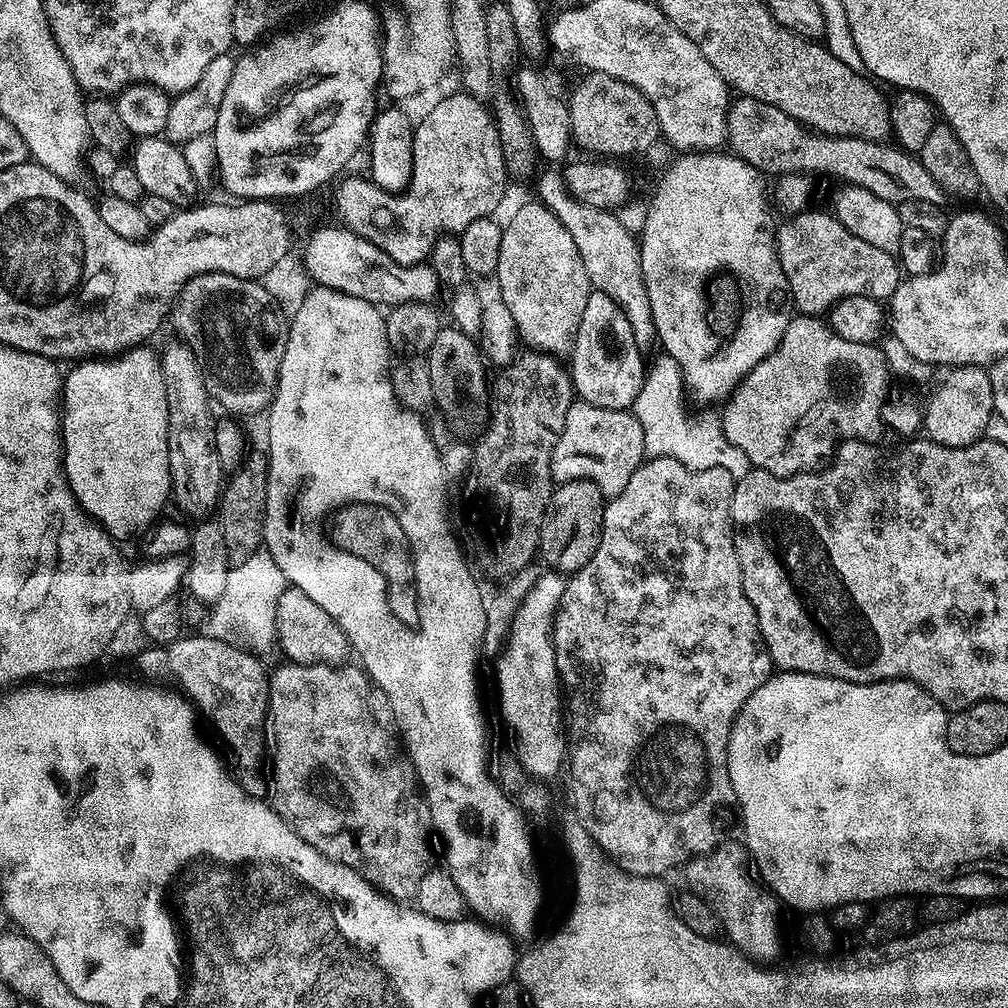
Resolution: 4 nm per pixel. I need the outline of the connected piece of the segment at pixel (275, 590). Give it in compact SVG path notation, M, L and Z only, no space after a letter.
M266 550L250 554L246 562L229 567L226 591L216 604L211 605L202 625L203 631L215 640L239 641L252 650L268 648L277 643L275 610L286 581L278 562Z

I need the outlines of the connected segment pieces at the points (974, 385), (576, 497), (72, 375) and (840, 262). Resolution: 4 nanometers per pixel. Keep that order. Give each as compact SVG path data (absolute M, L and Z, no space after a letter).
M961 364L953 367L944 380L944 385L922 408L922 428L927 439L942 446L957 448L970 446L981 439L987 430L987 423L994 413L994 394L990 390L988 368L978 364Z
M565 480L557 483L544 511L542 530L539 531L540 556L557 571L571 574L580 571L593 557L601 540L606 498L592 480Z
M133 346L111 359L81 359L72 366L77 368L66 372L62 380L60 431L64 477L80 507L117 542L139 537L157 523L159 512L172 494L164 371L160 368L160 356L144 347L148 346Z
M805 210L784 219L788 220L781 224L779 221L776 228L776 253L782 262L788 295L797 313L822 314L837 301L851 296L869 296L884 302L900 285L902 269L895 255L850 234L831 211Z

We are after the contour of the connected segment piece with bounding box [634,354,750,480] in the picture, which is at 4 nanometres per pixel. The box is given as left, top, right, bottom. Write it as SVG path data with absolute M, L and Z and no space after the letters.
M660 354L660 357L653 364L651 361L647 365L644 381L634 405L636 417L642 426L645 453L649 457L673 456L675 460L682 462L682 466L686 466L690 470L710 470L711 468L730 470L733 478L741 480L750 470L746 454L742 454L742 450L738 450L728 441L717 413L688 412L688 404L684 401L684 390L686 391L684 371L678 366L678 362L674 362L674 358L670 358L667 354Z

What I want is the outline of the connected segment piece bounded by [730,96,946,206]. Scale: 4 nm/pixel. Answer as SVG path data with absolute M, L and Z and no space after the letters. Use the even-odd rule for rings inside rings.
M740 96L730 104L730 148L741 160L754 166L765 177L785 176L833 176L844 184L862 186L878 198L899 206L902 202L934 202L943 205L946 194L926 174L926 166L913 153L892 142L854 138L853 136L825 136L805 128L790 114L758 102L749 96ZM732 144L732 148L731 148Z

